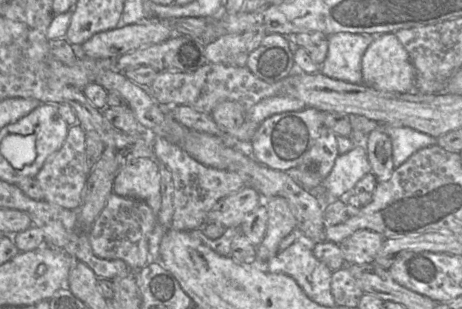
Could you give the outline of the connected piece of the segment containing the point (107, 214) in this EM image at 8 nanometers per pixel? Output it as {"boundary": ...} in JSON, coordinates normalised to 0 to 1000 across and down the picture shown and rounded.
{"boundary":[[[242,621],[193,744],[199,812],[221,838],[266,841],[284,877],[294,880],[320,851],[320,773],[338,722],[338,693],[312,650]]]}

